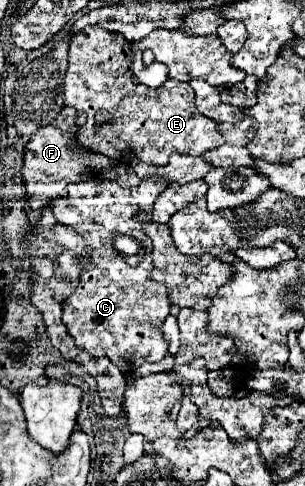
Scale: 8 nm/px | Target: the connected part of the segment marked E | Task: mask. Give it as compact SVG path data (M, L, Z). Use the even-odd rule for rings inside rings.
M86 26L72 38L64 76L64 104L88 114L88 122L76 134L80 146L112 158L136 156L154 166L164 166L174 152L200 156L224 142L218 124L196 110L196 98L188 82L168 80L156 90L136 86L128 68L128 40L100 26ZM98 110L108 110L114 118L100 130L94 128Z

